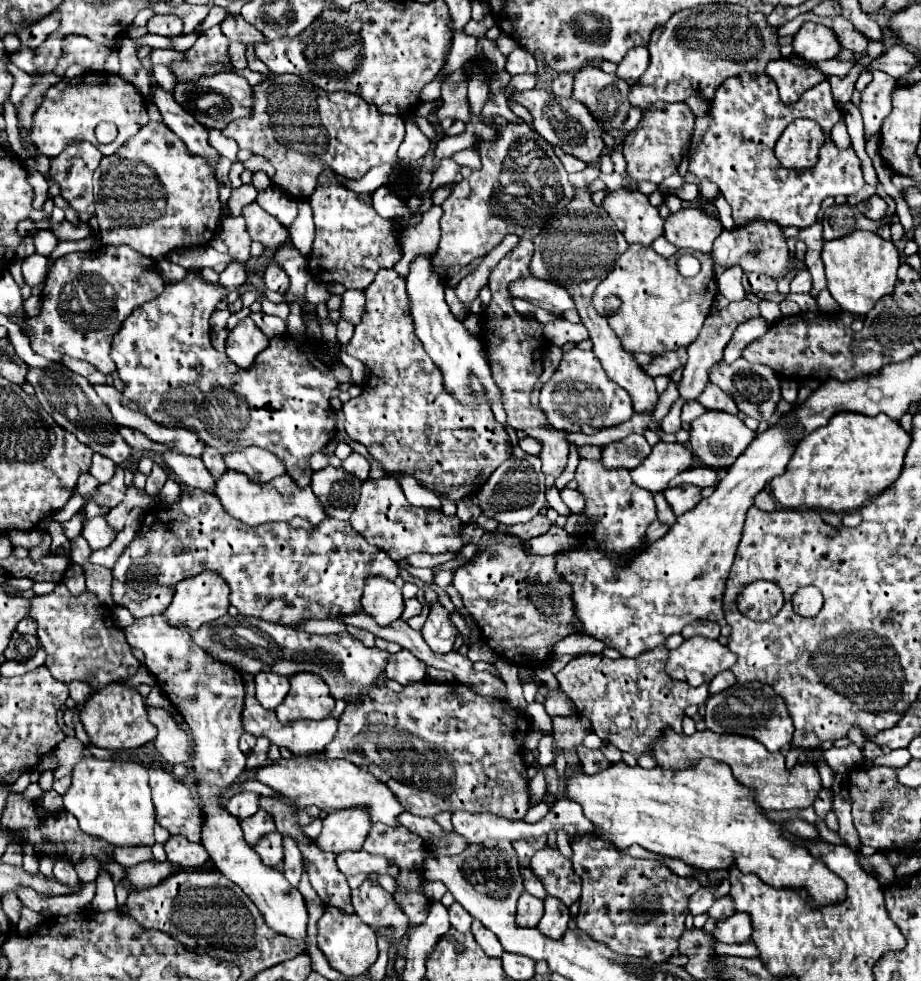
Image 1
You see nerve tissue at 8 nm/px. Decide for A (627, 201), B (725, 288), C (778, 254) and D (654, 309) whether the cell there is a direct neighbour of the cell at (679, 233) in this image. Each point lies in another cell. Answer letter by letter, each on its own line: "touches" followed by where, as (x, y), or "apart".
A: touches (663, 227)
B: apart
C: touches (714, 240)
D: touches (695, 250)

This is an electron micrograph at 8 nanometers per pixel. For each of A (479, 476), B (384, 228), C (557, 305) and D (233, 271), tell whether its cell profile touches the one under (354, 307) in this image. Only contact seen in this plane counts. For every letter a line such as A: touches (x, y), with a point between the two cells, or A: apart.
A: touches (362, 310)
B: touches (355, 288)
C: apart
D: apart

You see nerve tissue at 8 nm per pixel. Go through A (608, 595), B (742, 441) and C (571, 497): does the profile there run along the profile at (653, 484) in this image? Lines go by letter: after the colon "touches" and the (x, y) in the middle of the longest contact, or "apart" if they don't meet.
A: touches (637, 484)
B: touches (692, 452)
C: apart

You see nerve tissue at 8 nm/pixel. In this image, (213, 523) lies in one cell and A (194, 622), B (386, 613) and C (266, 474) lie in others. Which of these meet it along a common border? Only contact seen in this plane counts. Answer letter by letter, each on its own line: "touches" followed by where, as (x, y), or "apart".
A: touches (196, 576)
B: touches (364, 584)
C: apart

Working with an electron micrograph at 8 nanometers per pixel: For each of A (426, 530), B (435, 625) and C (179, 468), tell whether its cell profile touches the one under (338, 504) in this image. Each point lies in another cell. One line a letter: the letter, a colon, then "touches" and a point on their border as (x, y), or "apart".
A: touches (357, 501)
B: apart
C: apart

